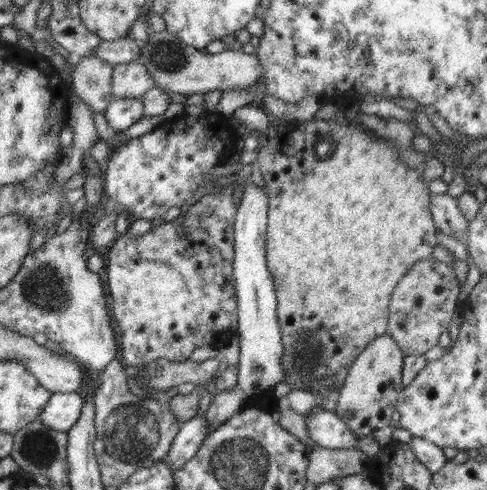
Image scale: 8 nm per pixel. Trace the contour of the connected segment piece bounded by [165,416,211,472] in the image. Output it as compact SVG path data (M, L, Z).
M196 416L181 423L165 458L172 472L184 466L198 452L199 446L210 433L205 416Z

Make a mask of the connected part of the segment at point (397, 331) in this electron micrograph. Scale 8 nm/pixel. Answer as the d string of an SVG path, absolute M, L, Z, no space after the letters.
M431 257L416 262L396 285L389 302L387 334L398 343L404 356L424 355L434 348L440 334L458 318L461 286L456 277L452 267Z

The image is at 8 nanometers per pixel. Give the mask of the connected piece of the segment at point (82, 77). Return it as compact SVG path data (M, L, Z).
M84 56L73 68L72 92L93 111L104 113L113 99L112 66L97 56Z

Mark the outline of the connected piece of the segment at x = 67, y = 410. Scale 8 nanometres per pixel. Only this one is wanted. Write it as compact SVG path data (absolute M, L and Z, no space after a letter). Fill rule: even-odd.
M51 393L40 418L48 428L67 433L80 418L84 401L82 393Z

